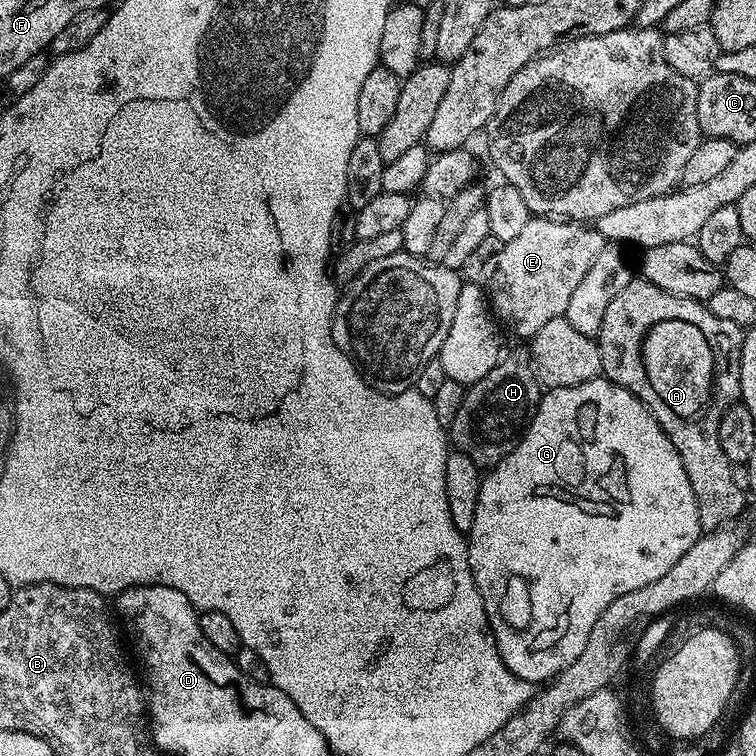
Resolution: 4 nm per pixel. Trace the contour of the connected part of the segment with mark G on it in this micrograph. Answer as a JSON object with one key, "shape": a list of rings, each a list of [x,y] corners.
{"shape":[[[607,378],[547,389],[540,397],[540,404],[528,423],[528,429],[524,431],[524,437],[510,454],[506,454],[506,458],[487,469],[481,479],[478,510],[474,510],[474,526],[466,533],[468,561],[476,588],[484,599],[488,626],[496,640],[496,649],[500,651],[502,662],[519,680],[529,680],[533,686],[539,685],[539,680],[551,681],[566,666],[570,666],[578,654],[582,654],[586,638],[590,638],[590,630],[594,630],[594,622],[598,622],[598,614],[602,614],[602,610],[606,610],[614,598],[622,598],[622,594],[630,594],[630,590],[638,590],[638,586],[646,586],[662,578],[662,574],[666,574],[666,570],[670,570],[670,566],[674,566],[674,562],[678,562],[678,558],[682,558],[682,554],[686,554],[686,550],[690,550],[690,546],[694,546],[701,535],[698,506],[694,490],[690,490],[690,478],[686,478],[686,466],[682,466],[682,458],[678,458],[674,442],[670,442],[662,426],[658,426],[650,410],[639,398]]]}

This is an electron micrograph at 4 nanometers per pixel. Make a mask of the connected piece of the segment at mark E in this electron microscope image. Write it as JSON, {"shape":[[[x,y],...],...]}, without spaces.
{"shape":[[[546,216],[530,218],[525,228],[504,244],[498,274],[490,285],[493,313],[518,335],[535,336],[546,322],[564,315],[574,289],[582,282],[586,270],[594,266],[594,258],[602,254],[605,243],[603,234],[594,226]]]}

